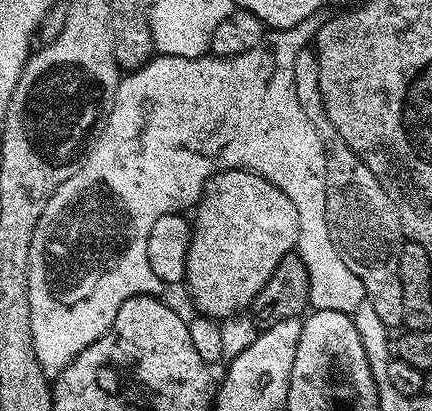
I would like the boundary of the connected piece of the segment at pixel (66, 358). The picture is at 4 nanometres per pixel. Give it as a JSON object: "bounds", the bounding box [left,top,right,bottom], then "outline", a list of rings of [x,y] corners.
{"bounds":[29,16,327,379],"outline":[[[314,16],[307,21],[297,23],[291,29],[280,29],[266,34],[262,44],[237,54],[235,57],[219,57],[204,55],[201,57],[164,57],[152,56],[151,60],[143,66],[128,72],[122,78],[115,92],[115,98],[111,104],[111,110],[107,121],[103,125],[99,138],[94,145],[87,150],[83,158],[83,166],[72,177],[65,179],[61,187],[49,199],[41,219],[37,219],[37,227],[33,231],[33,243],[29,247],[29,323],[33,331],[33,355],[37,355],[37,363],[41,371],[49,379],[54,379],[62,373],[85,347],[97,343],[101,335],[109,331],[121,303],[125,299],[136,297],[144,293],[150,297],[162,294],[165,286],[157,275],[153,275],[153,267],[149,267],[147,258],[147,244],[149,243],[149,231],[153,223],[161,219],[161,215],[170,213],[183,213],[191,211],[198,206],[203,197],[203,189],[207,186],[210,177],[216,173],[223,173],[227,169],[249,169],[259,174],[266,181],[271,181],[297,207],[297,231],[303,229],[321,229],[327,220],[325,219],[325,191],[327,190],[327,156],[323,154],[323,140],[317,135],[317,127],[311,125],[311,120],[305,115],[305,107],[301,107],[301,99],[297,99],[297,91],[293,83],[293,63],[301,50],[312,44],[314,35],[321,24],[320,18]]]}

